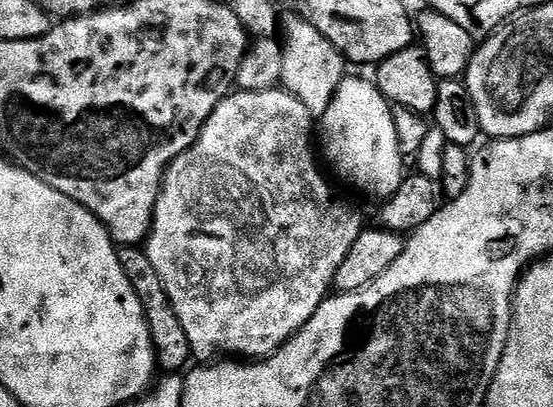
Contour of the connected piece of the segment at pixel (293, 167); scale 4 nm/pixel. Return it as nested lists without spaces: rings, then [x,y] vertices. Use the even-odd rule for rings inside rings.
[[[284,87],[264,89],[258,93],[237,91],[221,101],[219,107],[215,107],[199,139],[183,155],[176,157],[166,169],[161,194],[158,195],[153,208],[153,226],[149,229],[149,236],[143,248],[147,259],[151,259],[151,267],[155,267],[159,279],[163,279],[167,299],[171,299],[171,307],[175,307],[175,315],[179,315],[183,331],[187,331],[190,354],[196,360],[198,357],[198,362],[212,362],[218,355],[228,355],[233,359],[272,357],[290,337],[295,336],[308,323],[311,315],[315,315],[317,308],[330,296],[339,266],[342,265],[343,259],[347,259],[351,247],[355,247],[355,239],[359,239],[363,222],[355,206],[340,201],[333,194],[328,179],[321,174],[322,166],[319,161],[317,166],[317,161],[313,158],[314,141],[314,117],[309,114],[307,107],[303,107],[303,103],[299,103],[299,99],[295,99],[295,95],[288,93]]]

